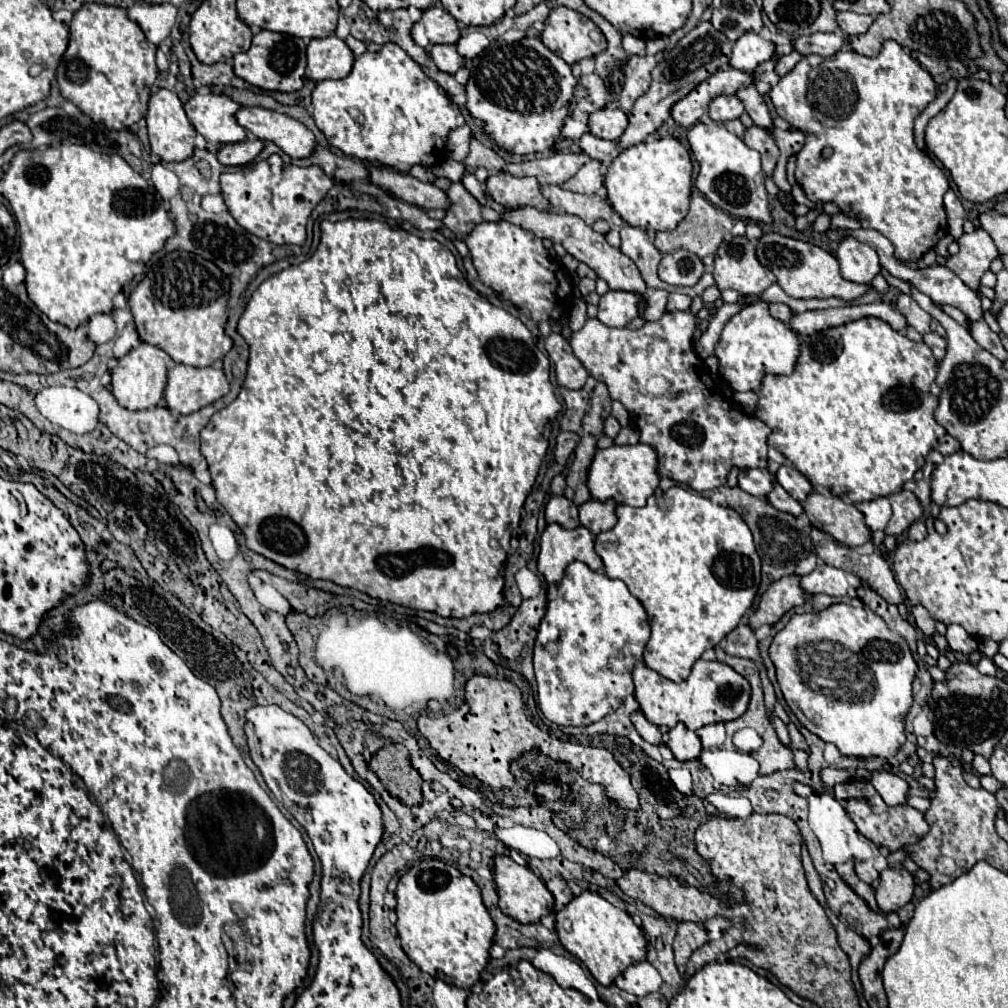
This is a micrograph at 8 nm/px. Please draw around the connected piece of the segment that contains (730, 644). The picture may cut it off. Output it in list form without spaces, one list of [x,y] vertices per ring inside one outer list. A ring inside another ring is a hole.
[[[740,624],[736,626],[724,642],[724,650],[732,656],[742,656],[742,658],[750,658],[754,662],[762,662],[760,658],[760,648],[758,648],[758,640],[754,636],[754,630],[748,624]]]

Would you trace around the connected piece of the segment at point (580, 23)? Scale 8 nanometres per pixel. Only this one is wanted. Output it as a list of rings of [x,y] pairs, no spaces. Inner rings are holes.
[[[566,6],[552,8],[540,38],[546,48],[570,66],[606,50],[606,38],[598,26]]]

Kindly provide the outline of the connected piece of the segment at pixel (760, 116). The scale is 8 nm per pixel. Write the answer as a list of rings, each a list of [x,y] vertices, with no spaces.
[[[754,86],[744,88],[744,90],[736,92],[736,96],[744,102],[746,114],[754,120],[754,124],[760,126],[762,130],[766,130],[768,134],[772,134],[772,132],[774,132],[774,120],[772,120],[772,116],[770,116],[770,110],[768,110],[764,98],[756,92],[756,88],[754,88]]]

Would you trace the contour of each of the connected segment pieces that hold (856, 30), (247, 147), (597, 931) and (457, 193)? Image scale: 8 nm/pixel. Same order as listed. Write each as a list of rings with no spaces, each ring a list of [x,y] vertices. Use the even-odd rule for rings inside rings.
[[[838,12],[836,20],[838,20],[838,26],[842,28],[844,34],[856,36],[856,34],[864,34],[872,26],[874,16],[856,14],[856,12]]]
[[[244,140],[244,142],[236,142],[236,144],[224,144],[218,152],[218,160],[224,166],[244,166],[248,162],[252,162],[262,150],[262,142],[260,140]]]
[[[590,890],[574,896],[570,904],[556,912],[556,932],[564,948],[572,952],[602,986],[610,986],[626,966],[646,960],[646,936],[642,928],[624,910]]]
[[[452,182],[448,188],[448,196],[452,206],[448,208],[444,216],[444,226],[448,226],[458,238],[466,238],[476,224],[482,222],[480,214],[480,204],[476,202],[474,196],[466,192],[462,182]]]

